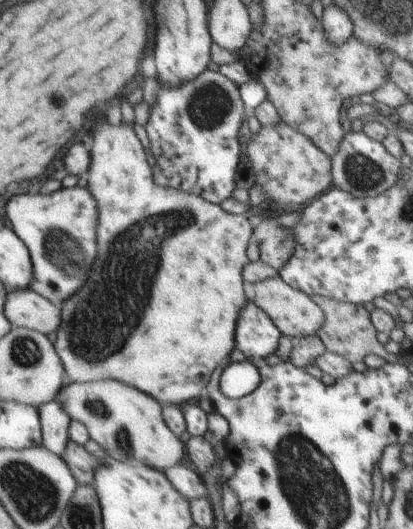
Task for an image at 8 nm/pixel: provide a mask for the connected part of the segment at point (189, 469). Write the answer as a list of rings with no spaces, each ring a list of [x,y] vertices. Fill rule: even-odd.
[[[187,461],[176,464],[170,469],[163,471],[168,479],[174,484],[174,487],[188,500],[209,498],[209,490],[205,482],[200,477],[195,468],[188,464]]]

